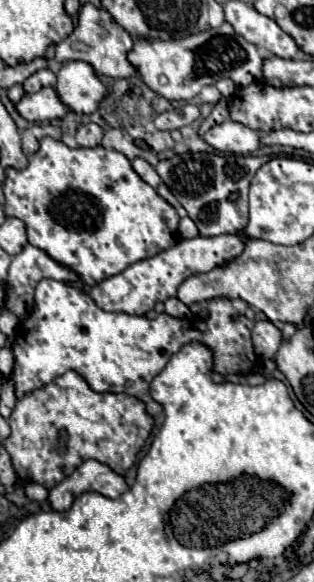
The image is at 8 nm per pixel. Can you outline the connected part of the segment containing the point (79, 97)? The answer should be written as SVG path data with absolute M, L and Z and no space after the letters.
M66 61L58 71L56 91L74 113L94 113L108 97L108 87L86 61Z

